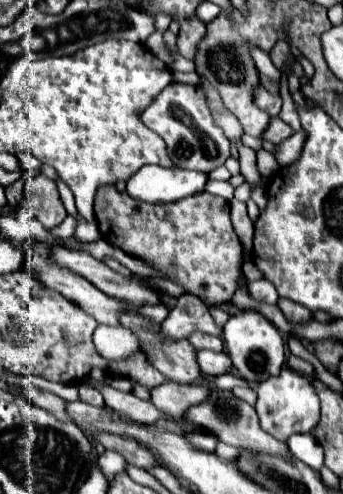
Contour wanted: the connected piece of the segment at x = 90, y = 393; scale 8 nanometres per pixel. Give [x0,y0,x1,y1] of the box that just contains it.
[79,383,103,406]

